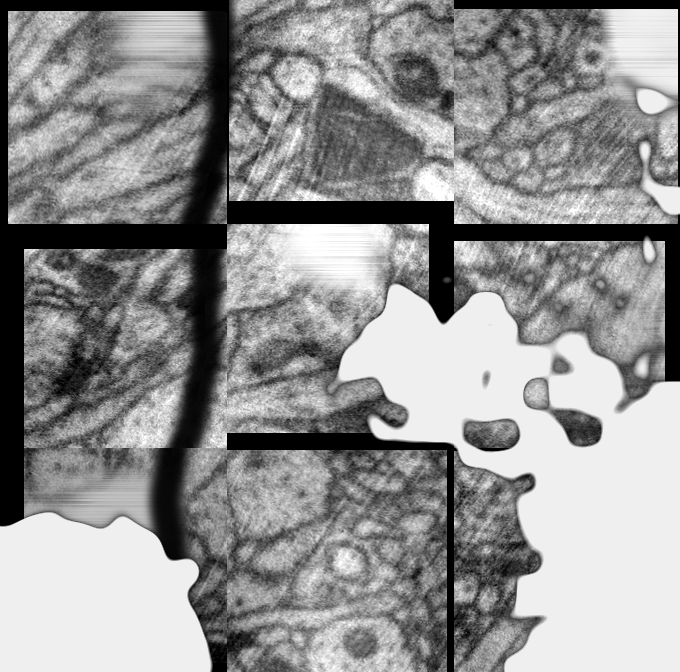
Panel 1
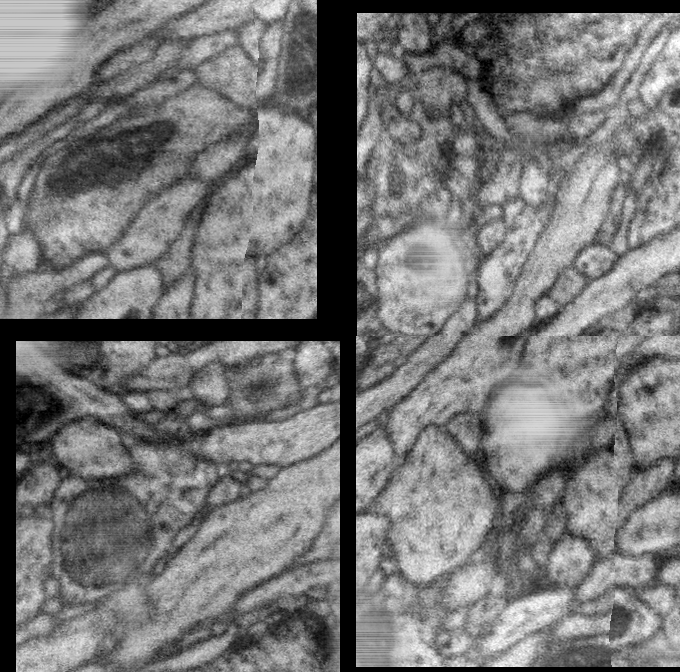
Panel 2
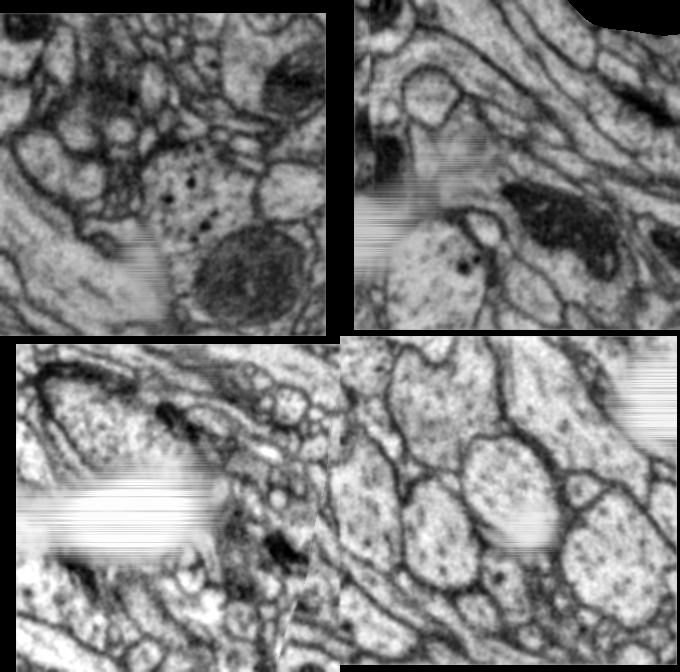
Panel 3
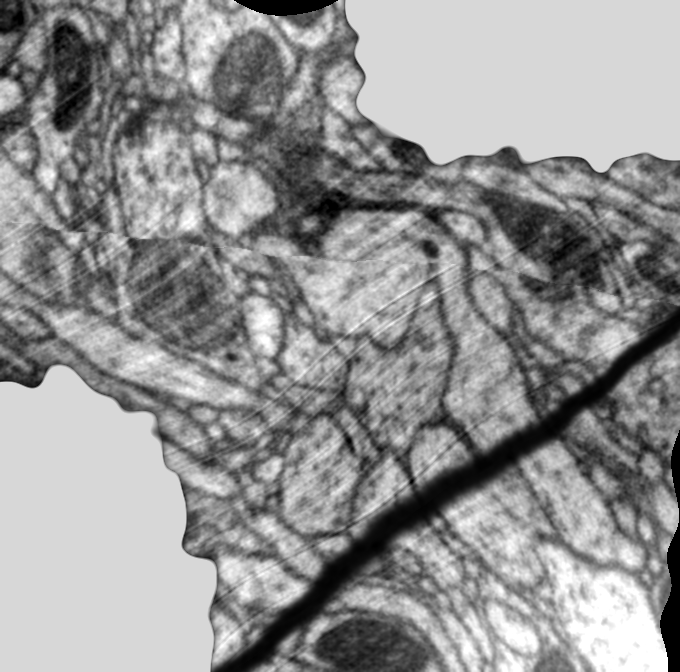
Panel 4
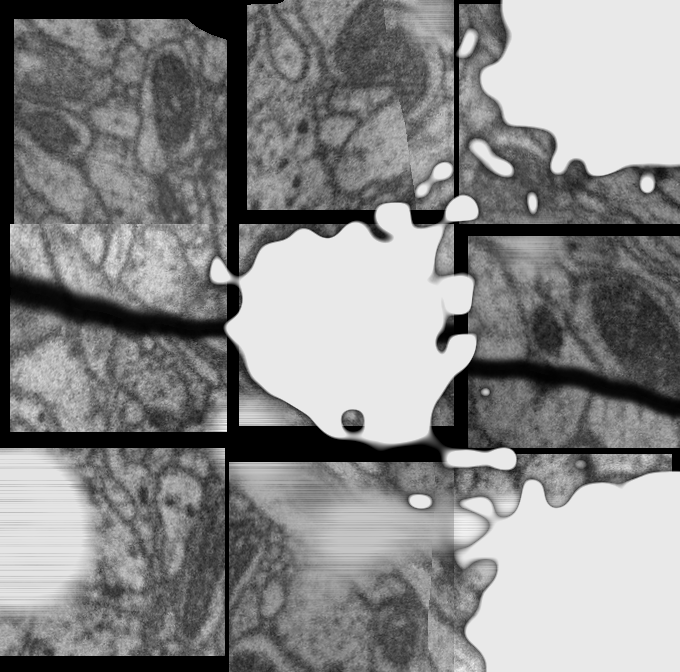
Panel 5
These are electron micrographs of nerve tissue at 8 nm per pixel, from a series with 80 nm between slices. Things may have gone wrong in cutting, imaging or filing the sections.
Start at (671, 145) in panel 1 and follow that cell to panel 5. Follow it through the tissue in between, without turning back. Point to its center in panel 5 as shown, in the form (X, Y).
(129, 67)

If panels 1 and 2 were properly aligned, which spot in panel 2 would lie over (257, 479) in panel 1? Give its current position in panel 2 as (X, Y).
(654, 414)

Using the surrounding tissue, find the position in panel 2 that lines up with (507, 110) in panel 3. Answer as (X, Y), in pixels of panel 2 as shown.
(166, 46)

